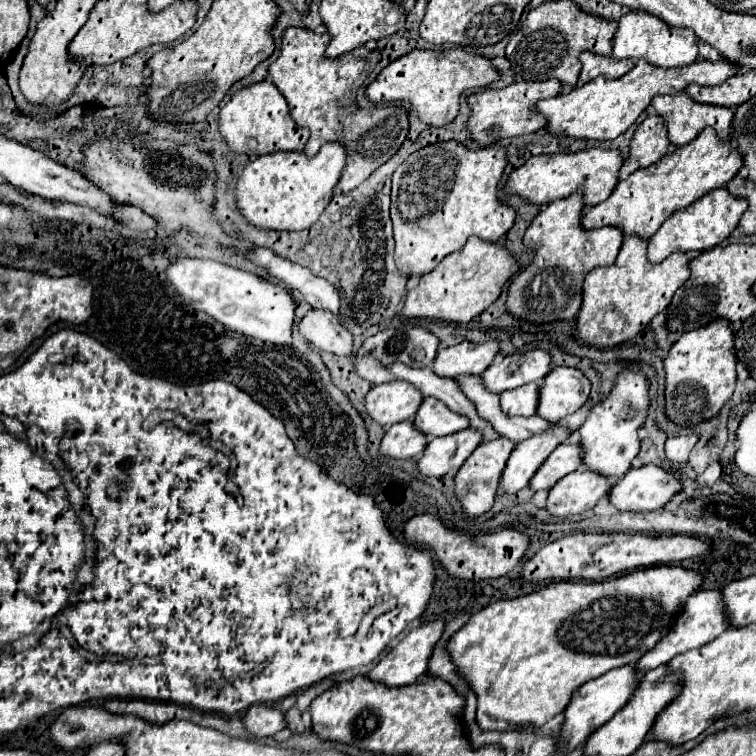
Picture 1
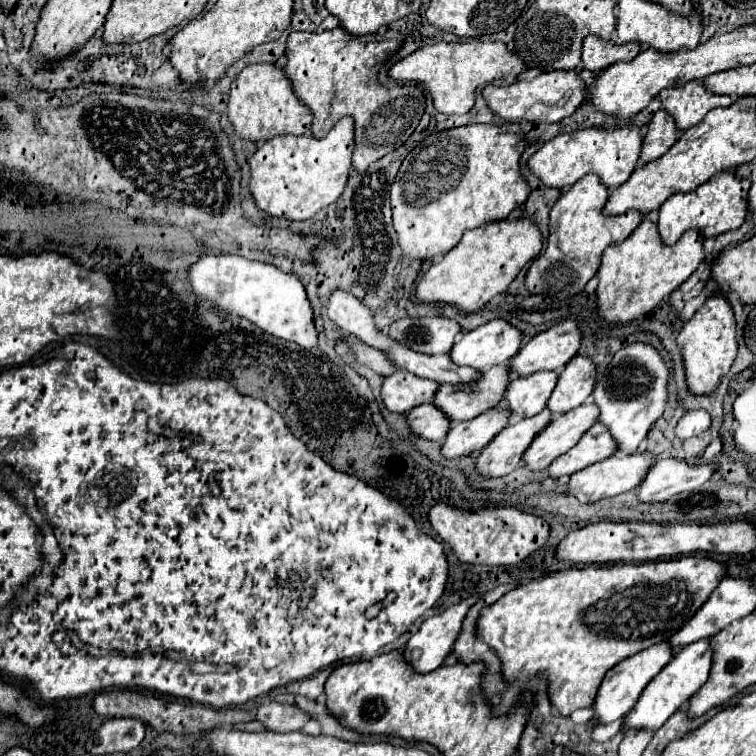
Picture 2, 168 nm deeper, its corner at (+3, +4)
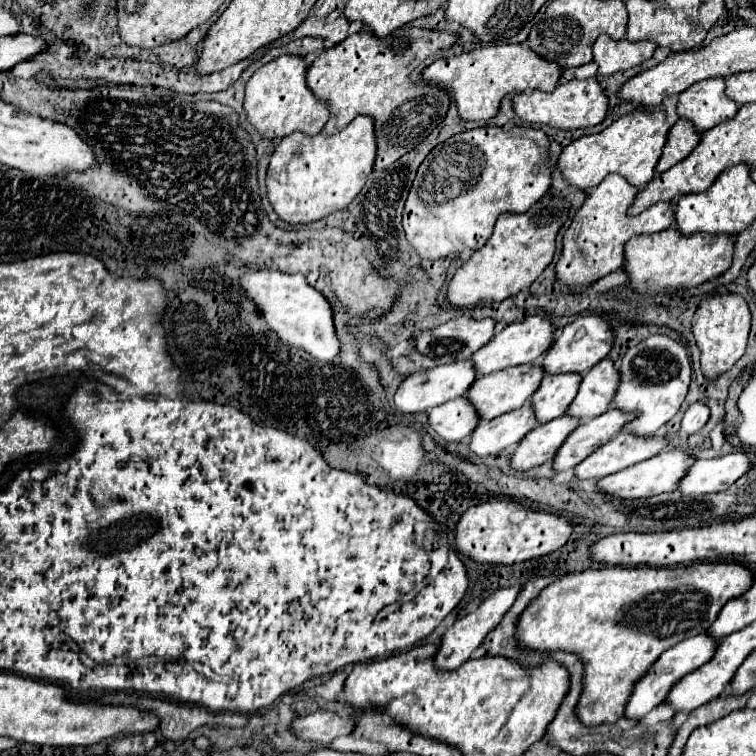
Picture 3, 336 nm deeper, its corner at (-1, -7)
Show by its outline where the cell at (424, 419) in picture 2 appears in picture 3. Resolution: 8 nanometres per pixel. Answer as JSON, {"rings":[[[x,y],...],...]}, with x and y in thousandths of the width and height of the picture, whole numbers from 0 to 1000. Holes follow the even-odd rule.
{"rings":[[[615,522],[567,541],[567,562],[589,583],[618,583],[631,560],[631,541]]]}

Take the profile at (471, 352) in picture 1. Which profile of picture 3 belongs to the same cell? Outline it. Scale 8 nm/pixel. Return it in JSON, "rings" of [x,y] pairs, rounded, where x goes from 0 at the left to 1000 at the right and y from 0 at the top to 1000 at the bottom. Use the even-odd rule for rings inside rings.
{"rings":[[[718,414],[694,419],[694,422],[687,425],[687,427],[671,430],[663,440],[655,440],[655,446],[649,448],[647,456],[642,456],[642,459],[636,459],[636,464],[628,464],[628,467],[626,467],[623,475],[626,475],[626,480],[628,480],[631,496],[644,496],[644,493],[663,491],[663,488],[668,488],[668,485],[716,478],[716,472],[721,470],[721,464],[731,456],[734,438],[737,438],[737,433],[734,433],[731,425],[726,422],[726,417],[718,417]]]}

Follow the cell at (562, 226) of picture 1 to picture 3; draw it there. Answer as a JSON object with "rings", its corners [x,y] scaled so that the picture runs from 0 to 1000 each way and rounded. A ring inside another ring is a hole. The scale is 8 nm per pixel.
{"rings":[[[803,231],[784,255],[779,255],[774,271],[766,276],[763,287],[758,290],[755,300],[745,313],[745,335],[737,348],[737,369],[739,374],[750,377],[776,377],[784,374],[827,348],[824,327],[827,321],[845,308],[869,308],[885,303],[893,295],[893,279],[885,266],[872,266],[861,271],[843,287],[832,287],[829,276],[835,274],[837,263],[848,247],[837,247],[821,231]]]}

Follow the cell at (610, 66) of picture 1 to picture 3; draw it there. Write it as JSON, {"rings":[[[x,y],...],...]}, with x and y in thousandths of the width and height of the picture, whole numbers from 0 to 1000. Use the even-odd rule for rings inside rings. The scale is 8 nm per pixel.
{"rings":[[[795,46],[784,60],[784,81],[792,86],[795,99],[811,99],[861,78],[866,65],[869,60],[858,54],[832,57],[829,52],[813,54],[806,52],[806,46]]]}

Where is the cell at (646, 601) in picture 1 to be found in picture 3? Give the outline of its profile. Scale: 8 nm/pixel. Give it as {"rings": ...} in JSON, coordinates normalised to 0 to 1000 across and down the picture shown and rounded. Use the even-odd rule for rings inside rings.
{"rings":[[[917,745],[909,750],[795,750],[747,761],[721,776],[716,787],[694,806],[684,827],[684,845],[702,858],[753,861],[774,874],[771,917],[763,946],[774,959],[816,956],[827,951],[827,930],[840,903],[858,888],[877,861],[903,845],[933,837],[948,819],[956,800],[988,784],[996,774],[996,758],[980,745]]]}

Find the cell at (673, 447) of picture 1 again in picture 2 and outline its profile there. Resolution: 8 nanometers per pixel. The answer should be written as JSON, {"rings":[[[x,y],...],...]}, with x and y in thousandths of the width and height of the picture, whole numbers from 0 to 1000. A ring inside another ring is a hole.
{"rings":[[[914,542],[914,545],[906,545],[903,553],[898,556],[896,566],[893,566],[893,577],[898,582],[909,582],[909,579],[917,579],[917,577],[925,577],[927,571],[933,571],[938,566],[940,556],[938,556],[938,548],[933,542]]]}

